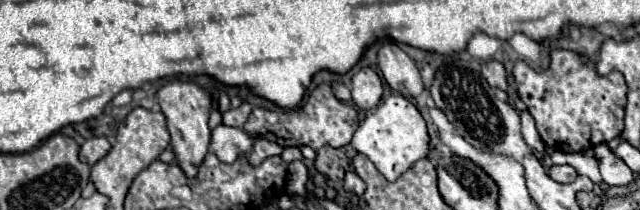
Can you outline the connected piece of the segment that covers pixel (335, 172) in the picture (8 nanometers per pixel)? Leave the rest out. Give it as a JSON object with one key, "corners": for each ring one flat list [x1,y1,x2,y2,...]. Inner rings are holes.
{"corners":[[324,145,318,149,318,157,314,163,316,163,316,169,332,181,344,179,344,173,350,169,350,159,344,153,344,149,334,149,330,145]]}

